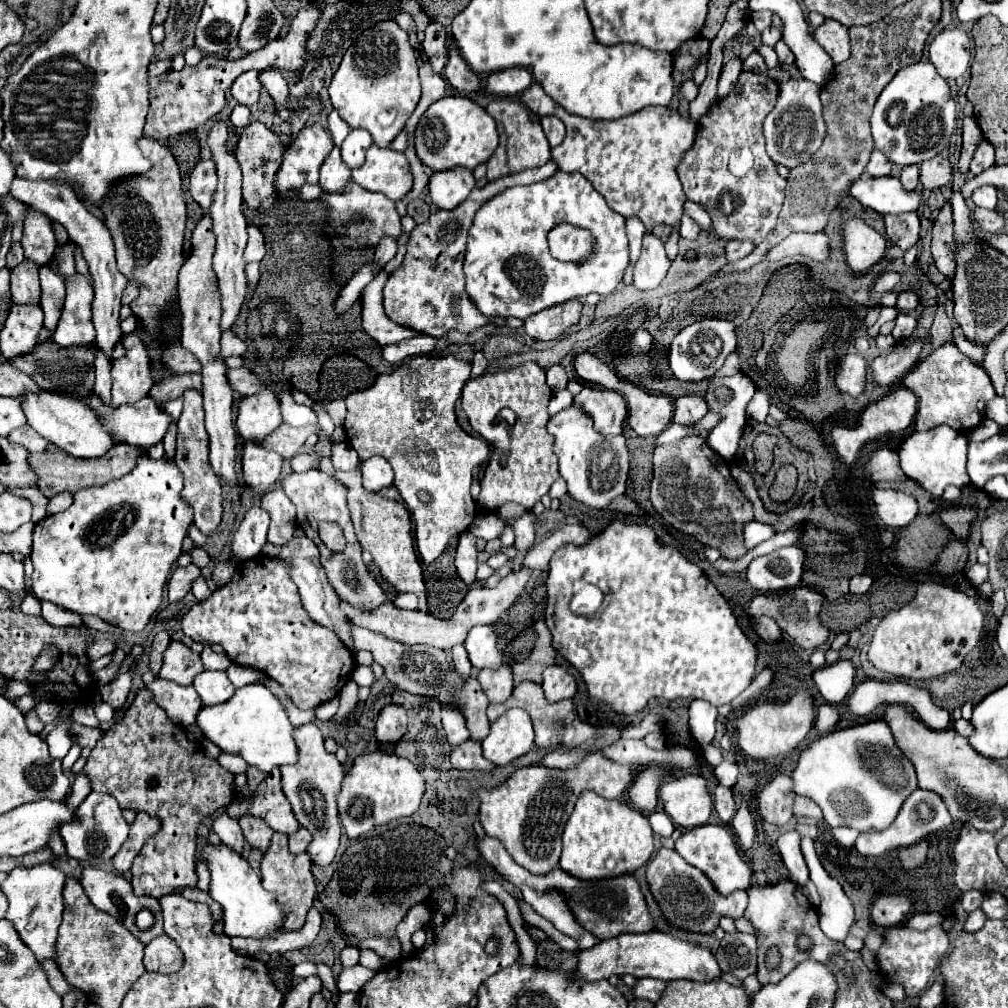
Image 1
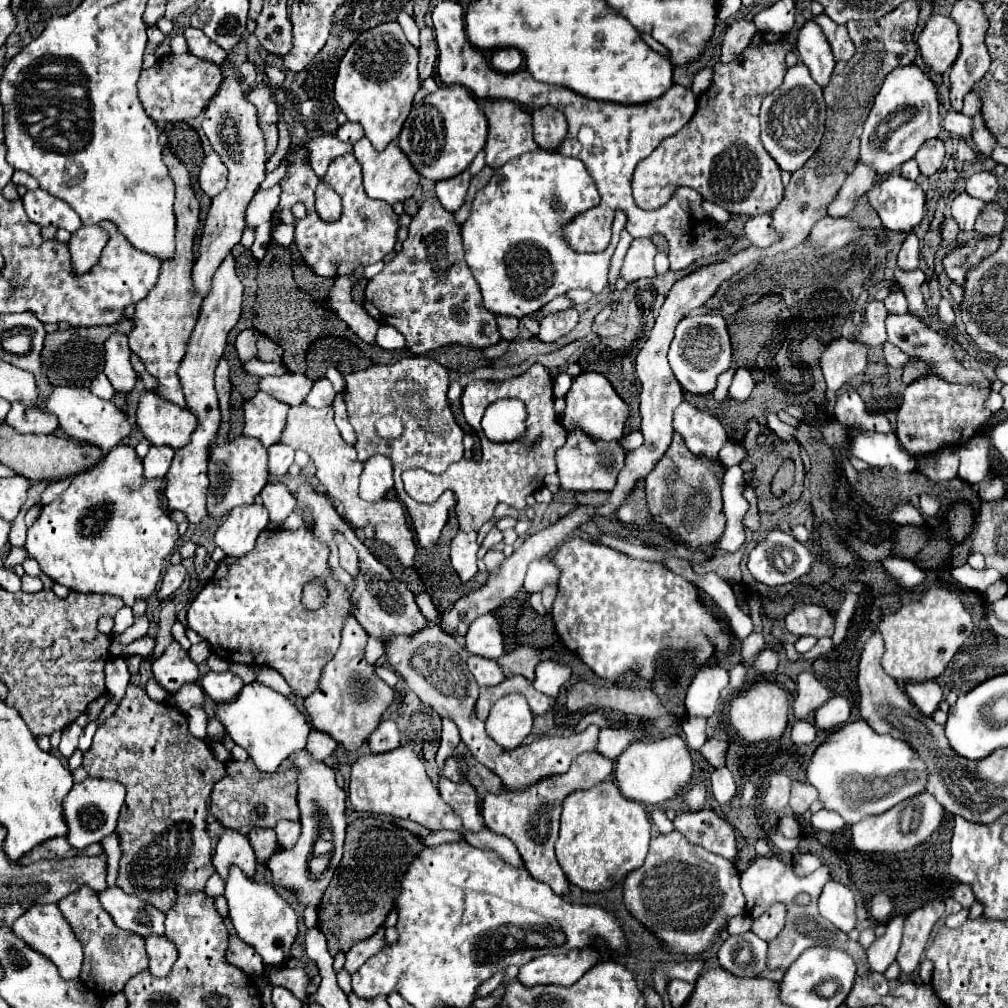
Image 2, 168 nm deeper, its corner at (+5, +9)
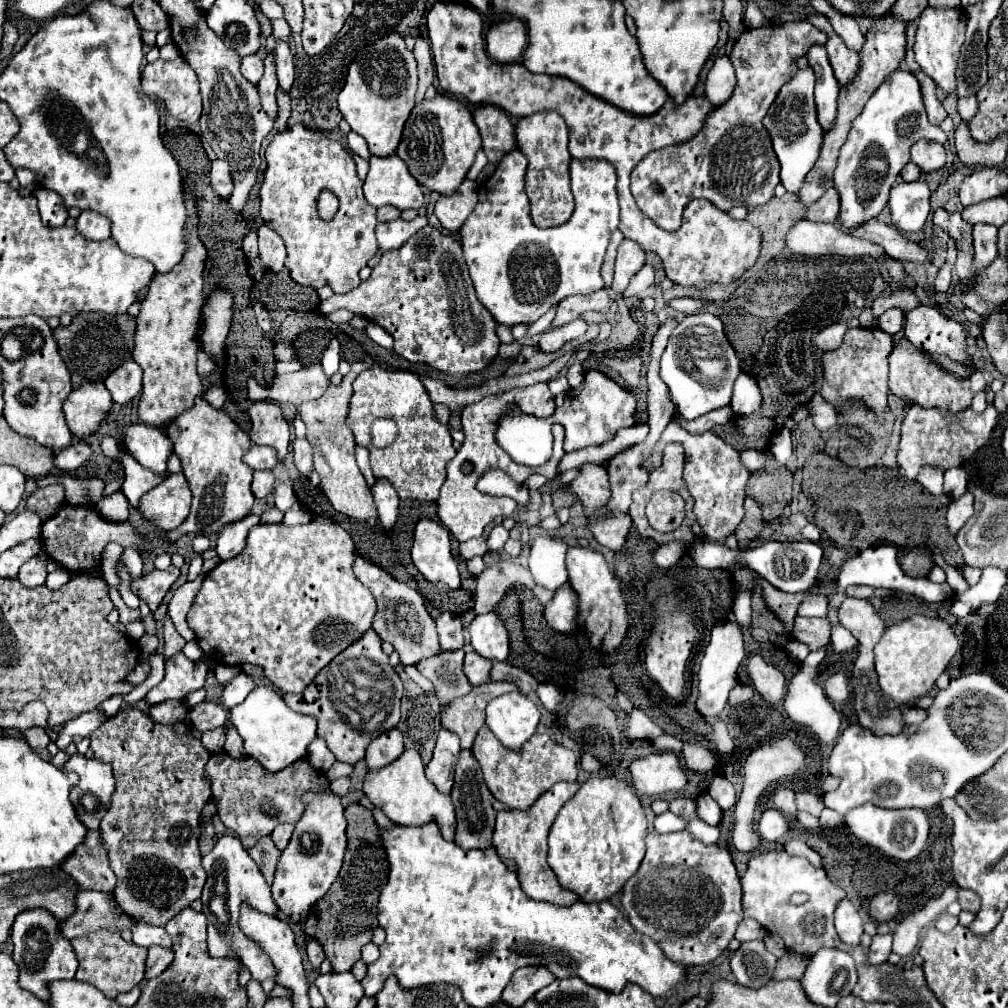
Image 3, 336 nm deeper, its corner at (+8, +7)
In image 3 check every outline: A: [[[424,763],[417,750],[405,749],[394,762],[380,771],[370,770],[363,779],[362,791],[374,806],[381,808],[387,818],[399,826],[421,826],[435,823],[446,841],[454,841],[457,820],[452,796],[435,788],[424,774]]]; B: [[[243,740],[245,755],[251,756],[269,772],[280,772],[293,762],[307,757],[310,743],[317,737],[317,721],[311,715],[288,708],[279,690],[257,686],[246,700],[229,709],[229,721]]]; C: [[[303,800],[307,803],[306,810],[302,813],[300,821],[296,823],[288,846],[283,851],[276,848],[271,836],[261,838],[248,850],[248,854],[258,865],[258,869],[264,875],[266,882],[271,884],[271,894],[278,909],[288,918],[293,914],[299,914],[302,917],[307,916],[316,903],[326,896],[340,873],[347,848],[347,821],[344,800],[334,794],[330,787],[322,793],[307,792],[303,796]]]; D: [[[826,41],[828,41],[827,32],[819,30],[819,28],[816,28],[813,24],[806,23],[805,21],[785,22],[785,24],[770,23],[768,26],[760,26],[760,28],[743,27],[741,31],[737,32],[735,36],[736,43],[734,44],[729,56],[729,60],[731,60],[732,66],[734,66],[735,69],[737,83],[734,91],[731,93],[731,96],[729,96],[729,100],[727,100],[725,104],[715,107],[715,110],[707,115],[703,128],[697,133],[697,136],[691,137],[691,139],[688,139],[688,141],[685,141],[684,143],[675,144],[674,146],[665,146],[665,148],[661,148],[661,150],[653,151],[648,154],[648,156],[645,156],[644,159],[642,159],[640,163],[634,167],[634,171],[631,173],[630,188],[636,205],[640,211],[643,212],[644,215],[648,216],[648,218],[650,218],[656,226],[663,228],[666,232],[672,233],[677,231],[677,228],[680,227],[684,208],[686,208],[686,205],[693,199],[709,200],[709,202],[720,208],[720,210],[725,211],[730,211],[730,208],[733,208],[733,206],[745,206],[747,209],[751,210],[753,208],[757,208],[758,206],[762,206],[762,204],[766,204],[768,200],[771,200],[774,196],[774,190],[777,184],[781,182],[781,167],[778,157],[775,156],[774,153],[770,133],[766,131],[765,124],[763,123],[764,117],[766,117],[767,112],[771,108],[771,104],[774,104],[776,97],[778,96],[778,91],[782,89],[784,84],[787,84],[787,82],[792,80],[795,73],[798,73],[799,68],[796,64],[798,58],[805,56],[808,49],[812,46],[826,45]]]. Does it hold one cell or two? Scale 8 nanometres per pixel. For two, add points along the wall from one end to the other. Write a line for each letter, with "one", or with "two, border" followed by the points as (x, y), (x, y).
A: one
B: one
C: two, border (281, 851), (277, 859), (271, 884)
D: one

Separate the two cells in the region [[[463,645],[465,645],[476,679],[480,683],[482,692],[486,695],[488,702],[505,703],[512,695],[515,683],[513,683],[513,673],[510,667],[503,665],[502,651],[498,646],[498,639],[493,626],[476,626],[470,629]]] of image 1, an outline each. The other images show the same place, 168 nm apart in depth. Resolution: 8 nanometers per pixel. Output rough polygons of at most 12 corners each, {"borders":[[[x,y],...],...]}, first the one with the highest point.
{"borders":[[[493,626],[470,629],[463,645],[474,671],[498,670]],[[508,665],[477,670],[489,703],[505,703],[515,683]]]}

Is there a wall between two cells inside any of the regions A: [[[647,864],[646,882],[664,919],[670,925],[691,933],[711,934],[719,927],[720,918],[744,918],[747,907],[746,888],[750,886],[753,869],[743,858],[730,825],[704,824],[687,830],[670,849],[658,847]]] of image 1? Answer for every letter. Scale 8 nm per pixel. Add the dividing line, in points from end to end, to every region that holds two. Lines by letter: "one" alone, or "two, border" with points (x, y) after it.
A: two, border (673, 846), (688, 863), (699, 868), (722, 894), (727, 894), (737, 889), (745, 890)

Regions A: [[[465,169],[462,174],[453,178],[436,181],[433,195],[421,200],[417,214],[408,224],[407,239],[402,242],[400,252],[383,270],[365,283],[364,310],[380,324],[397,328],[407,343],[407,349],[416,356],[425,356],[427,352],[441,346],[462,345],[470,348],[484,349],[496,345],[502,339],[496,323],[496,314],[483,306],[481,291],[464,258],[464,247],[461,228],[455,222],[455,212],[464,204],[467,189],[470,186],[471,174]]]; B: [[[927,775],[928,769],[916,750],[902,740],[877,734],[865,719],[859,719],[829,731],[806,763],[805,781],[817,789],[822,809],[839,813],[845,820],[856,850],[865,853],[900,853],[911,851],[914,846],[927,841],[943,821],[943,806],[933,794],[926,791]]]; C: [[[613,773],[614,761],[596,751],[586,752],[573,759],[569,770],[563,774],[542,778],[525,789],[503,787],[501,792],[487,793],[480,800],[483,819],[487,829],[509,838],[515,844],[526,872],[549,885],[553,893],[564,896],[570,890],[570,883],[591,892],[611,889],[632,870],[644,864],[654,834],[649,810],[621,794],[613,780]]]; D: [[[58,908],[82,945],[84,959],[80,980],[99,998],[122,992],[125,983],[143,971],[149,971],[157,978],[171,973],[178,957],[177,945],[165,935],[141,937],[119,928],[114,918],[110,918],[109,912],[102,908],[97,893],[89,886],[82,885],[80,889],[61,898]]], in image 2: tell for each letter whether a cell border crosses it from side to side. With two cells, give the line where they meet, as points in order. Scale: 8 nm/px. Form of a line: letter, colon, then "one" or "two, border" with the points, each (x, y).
A: two, border (432, 195), (451, 212), (455, 211)
B: two, border (925, 791), (915, 793), (882, 813), (868, 815), (849, 826)
C: two, border (612, 778), (590, 787), (575, 789), (562, 801), (554, 852), (558, 865), (569, 883)
D: two, border (144, 937), (146, 954), (148, 970)

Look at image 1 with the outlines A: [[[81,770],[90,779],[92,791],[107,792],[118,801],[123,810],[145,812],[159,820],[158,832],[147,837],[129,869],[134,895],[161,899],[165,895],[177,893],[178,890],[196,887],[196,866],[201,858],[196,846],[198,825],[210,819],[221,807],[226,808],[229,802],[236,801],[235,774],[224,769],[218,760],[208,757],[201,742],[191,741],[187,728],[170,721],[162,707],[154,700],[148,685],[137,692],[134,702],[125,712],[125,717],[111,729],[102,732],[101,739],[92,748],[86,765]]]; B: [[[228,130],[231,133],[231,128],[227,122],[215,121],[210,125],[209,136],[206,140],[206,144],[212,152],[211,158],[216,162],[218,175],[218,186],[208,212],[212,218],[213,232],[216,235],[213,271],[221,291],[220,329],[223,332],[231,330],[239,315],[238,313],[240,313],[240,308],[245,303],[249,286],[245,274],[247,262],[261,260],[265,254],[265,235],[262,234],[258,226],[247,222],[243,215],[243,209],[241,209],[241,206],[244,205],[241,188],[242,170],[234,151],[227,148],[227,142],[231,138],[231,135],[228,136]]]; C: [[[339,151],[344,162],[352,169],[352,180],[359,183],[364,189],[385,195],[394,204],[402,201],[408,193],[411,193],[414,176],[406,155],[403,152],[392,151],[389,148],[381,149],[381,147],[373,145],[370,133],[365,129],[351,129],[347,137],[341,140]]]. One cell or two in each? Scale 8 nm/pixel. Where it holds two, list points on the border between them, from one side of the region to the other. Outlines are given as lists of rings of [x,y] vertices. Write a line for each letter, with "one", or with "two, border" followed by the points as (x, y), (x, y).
A: one
B: two, border (248, 223), (246, 225), (248, 238), (242, 256), (247, 261)
C: two, border (372, 143), (365, 150), (362, 164), (352, 169)

